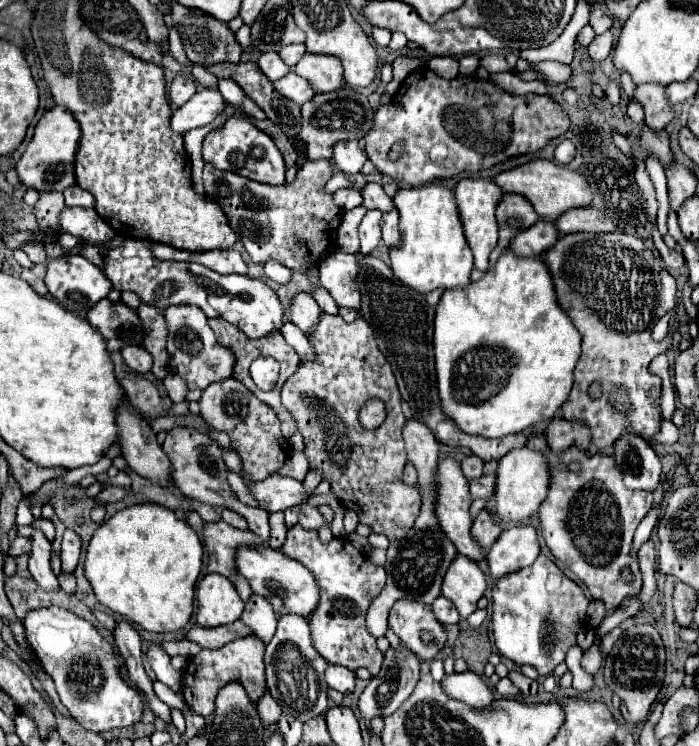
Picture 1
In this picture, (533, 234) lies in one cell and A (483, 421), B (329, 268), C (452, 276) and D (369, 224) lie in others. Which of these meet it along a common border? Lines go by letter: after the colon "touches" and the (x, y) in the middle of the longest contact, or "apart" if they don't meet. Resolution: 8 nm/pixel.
A: touches (522, 256)
B: apart
C: apart
D: apart

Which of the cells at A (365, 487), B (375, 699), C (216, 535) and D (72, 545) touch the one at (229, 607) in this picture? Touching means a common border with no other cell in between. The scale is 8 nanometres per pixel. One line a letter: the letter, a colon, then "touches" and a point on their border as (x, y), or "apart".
A: apart
B: apart
C: touches (225, 576)
D: apart

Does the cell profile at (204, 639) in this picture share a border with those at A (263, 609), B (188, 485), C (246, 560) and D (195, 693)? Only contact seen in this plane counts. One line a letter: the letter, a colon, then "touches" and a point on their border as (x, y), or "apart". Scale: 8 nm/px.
A: touches (246, 625)
B: apart
C: apart
D: touches (227, 643)

